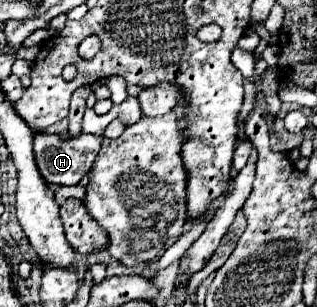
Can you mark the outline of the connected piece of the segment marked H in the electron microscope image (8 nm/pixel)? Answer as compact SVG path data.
M36 132L34 134L34 156L36 156L38 170L48 184L64 184L64 186L78 184L90 170L100 150L100 144L102 144L102 136L92 136L92 134L80 134L74 140L66 140L58 134Z

